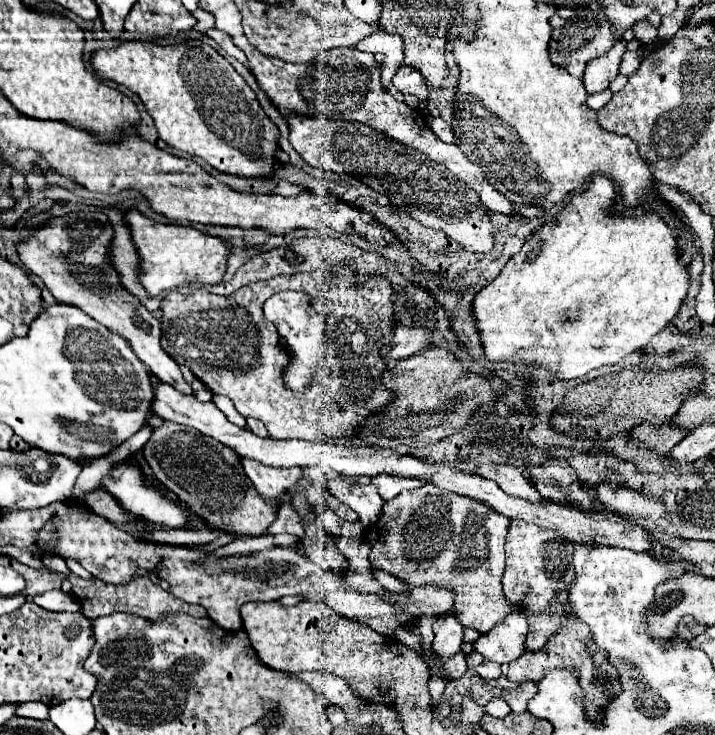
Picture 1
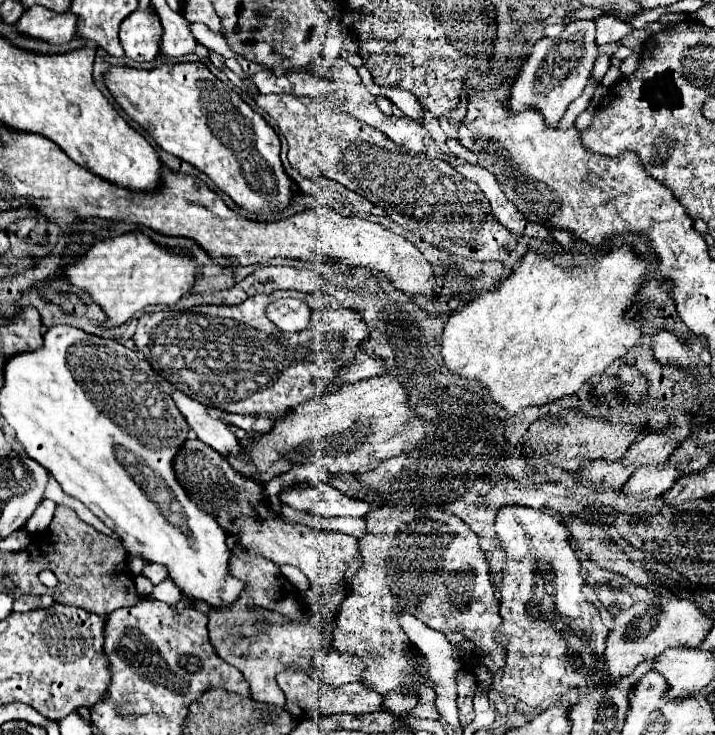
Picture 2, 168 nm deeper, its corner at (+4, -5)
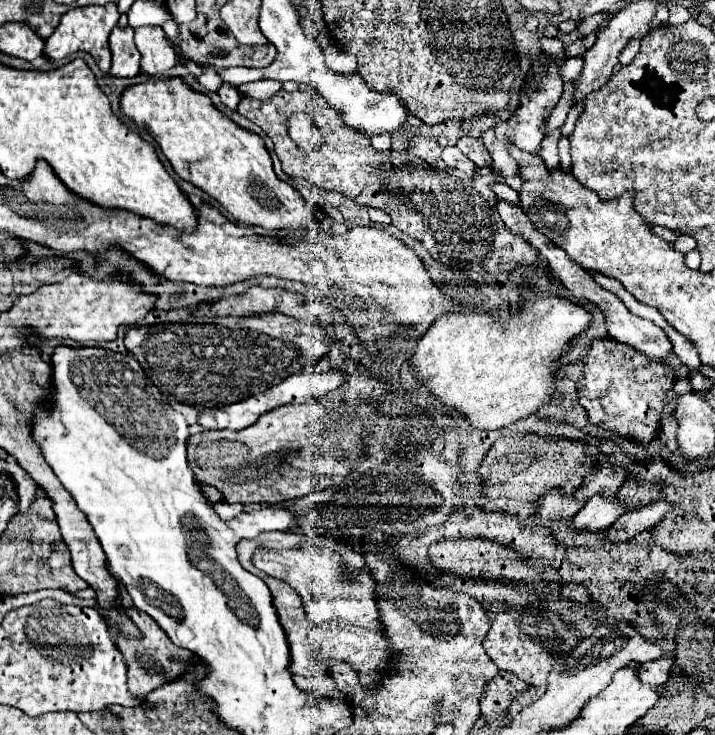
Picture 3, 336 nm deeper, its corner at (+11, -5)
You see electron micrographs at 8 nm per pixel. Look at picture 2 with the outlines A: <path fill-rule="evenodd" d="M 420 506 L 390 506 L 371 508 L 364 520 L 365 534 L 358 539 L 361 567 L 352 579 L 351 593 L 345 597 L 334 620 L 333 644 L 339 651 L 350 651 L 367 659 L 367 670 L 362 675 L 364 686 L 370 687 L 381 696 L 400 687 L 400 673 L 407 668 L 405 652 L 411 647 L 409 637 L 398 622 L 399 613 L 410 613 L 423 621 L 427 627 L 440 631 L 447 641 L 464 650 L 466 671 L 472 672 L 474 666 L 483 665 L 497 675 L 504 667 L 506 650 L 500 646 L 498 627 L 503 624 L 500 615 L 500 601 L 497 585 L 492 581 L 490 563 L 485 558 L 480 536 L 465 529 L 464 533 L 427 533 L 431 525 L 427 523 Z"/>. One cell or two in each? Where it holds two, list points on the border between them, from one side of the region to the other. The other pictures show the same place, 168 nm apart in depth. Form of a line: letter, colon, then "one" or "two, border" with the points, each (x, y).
A: one

